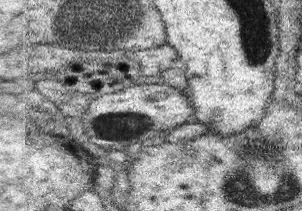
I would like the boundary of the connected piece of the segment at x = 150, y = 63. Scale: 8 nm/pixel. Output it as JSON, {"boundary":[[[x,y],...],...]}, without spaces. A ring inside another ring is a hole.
{"boundary":[[[170,43],[150,49],[140,49],[127,56],[128,59],[140,63],[142,79],[149,76],[157,78],[158,73],[171,68],[180,57],[180,52]]]}

